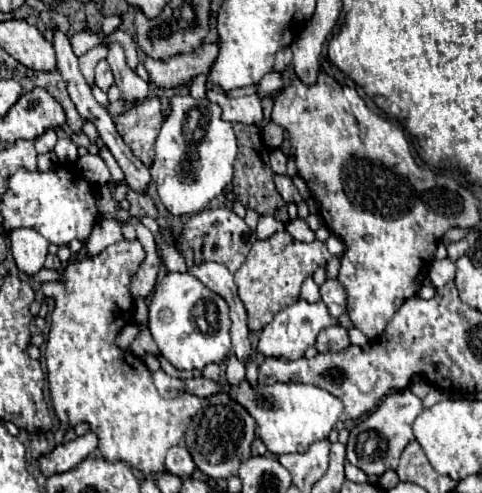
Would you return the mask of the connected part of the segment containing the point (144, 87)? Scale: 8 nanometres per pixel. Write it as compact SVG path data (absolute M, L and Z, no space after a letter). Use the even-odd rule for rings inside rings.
M115 42L107 44L109 46L109 54L107 54L107 62L113 70L115 76L115 84L121 90L121 98L127 104L145 100L149 96L149 82L145 82L143 78L139 78L139 74L127 66L127 58L123 54L123 48Z

